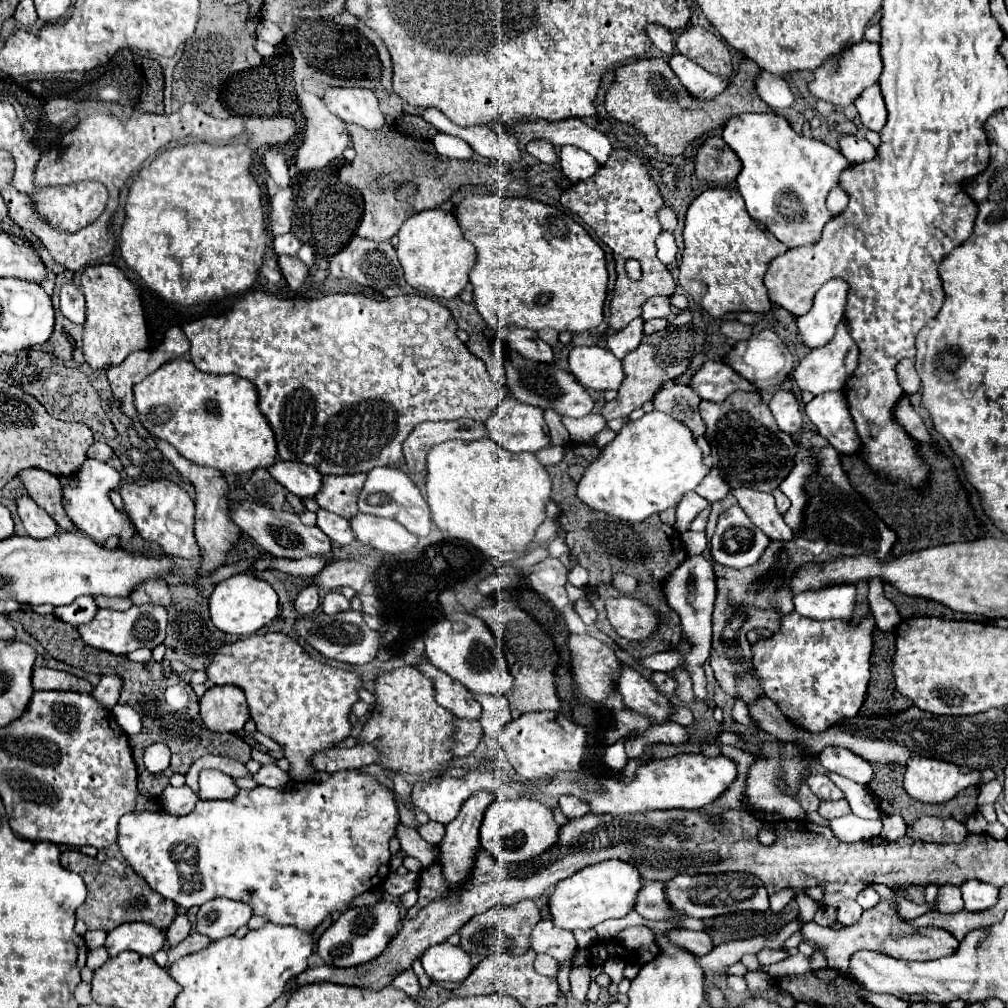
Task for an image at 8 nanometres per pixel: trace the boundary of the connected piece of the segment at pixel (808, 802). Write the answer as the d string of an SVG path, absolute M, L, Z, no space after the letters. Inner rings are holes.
M802 783L802 789L800 789L798 797L800 797L800 805L802 805L802 809L804 809L806 813L814 813L814 811L818 811L820 801L818 801L818 797L808 789L806 783Z

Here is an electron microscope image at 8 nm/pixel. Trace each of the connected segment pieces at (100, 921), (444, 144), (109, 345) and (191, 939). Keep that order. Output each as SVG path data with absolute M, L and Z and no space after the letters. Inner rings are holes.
M68 849L60 855L60 863L78 873L86 887L88 887L88 897L86 901L78 907L76 917L82 919L86 923L88 929L102 929L102 931L112 931L114 927L128 923L128 921L144 921L144 923L152 923L158 929L166 931L174 917L176 917L176 905L172 901L166 901L162 895L154 893L146 881L142 881L142 877L138 877L126 863L118 861L118 859L106 859L106 861L98 861L94 857L88 857L84 853L80 853L78 849Z
M436 133L432 139L436 151L448 159L458 159L458 161L468 161L472 159L472 147L454 135L446 135L446 133Z
M92 265L82 273L82 291L86 297L86 323L82 351L90 367L102 369L118 365L132 351L148 347L146 317L136 285L114 265Z
M192 931L192 933L190 933L190 935L180 943L180 945L176 945L176 947L170 947L170 949L168 949L168 965L170 965L170 963L174 963L176 959L180 959L180 957L188 955L188 953L196 953L196 951L206 949L210 943L212 943L212 941L210 941L208 937L202 937L202 933Z

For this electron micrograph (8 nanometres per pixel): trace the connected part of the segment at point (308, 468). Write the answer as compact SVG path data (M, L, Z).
M278 461L268 471L282 487L286 487L290 493L302 499L314 497L322 487L322 475L312 465Z

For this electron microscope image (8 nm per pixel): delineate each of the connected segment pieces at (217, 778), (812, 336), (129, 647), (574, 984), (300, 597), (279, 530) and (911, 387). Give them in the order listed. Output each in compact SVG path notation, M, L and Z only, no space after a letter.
M202 771L200 773L200 799L232 799L236 797L240 787L226 773L218 771Z
M832 279L826 281L812 303L812 309L798 317L798 331L800 331L800 339L816 349L816 347L824 347L836 331L836 325L844 319L844 311L846 311L846 293L848 293L848 285L842 279Z
M134 605L132 609L118 613L118 611L108 611L108 609L98 609L96 617L88 625L78 627L80 637L96 649L114 653L114 655L128 655L134 649L146 647L154 649L164 643L166 639L166 609L156 607L156 605Z
M574 967L570 973L570 991L580 1003L586 1001L588 985L590 985L590 969L588 967Z
M312 583L302 585L302 589L298 591L298 595L294 599L294 607L300 615L314 613L318 609L318 603L320 603L320 593L318 593L318 587Z
M232 501L230 521L234 521L234 525L238 525L242 533L250 535L264 551L268 551L276 557L302 559L306 555L324 555L324 557L328 557L328 561L334 559L332 541L318 527L302 525L302 521L296 513L274 511L264 505L254 503L254 501Z
M896 369L896 373L898 373L898 383L900 383L900 387L904 389L906 395L918 391L920 377L918 377L916 369Z

